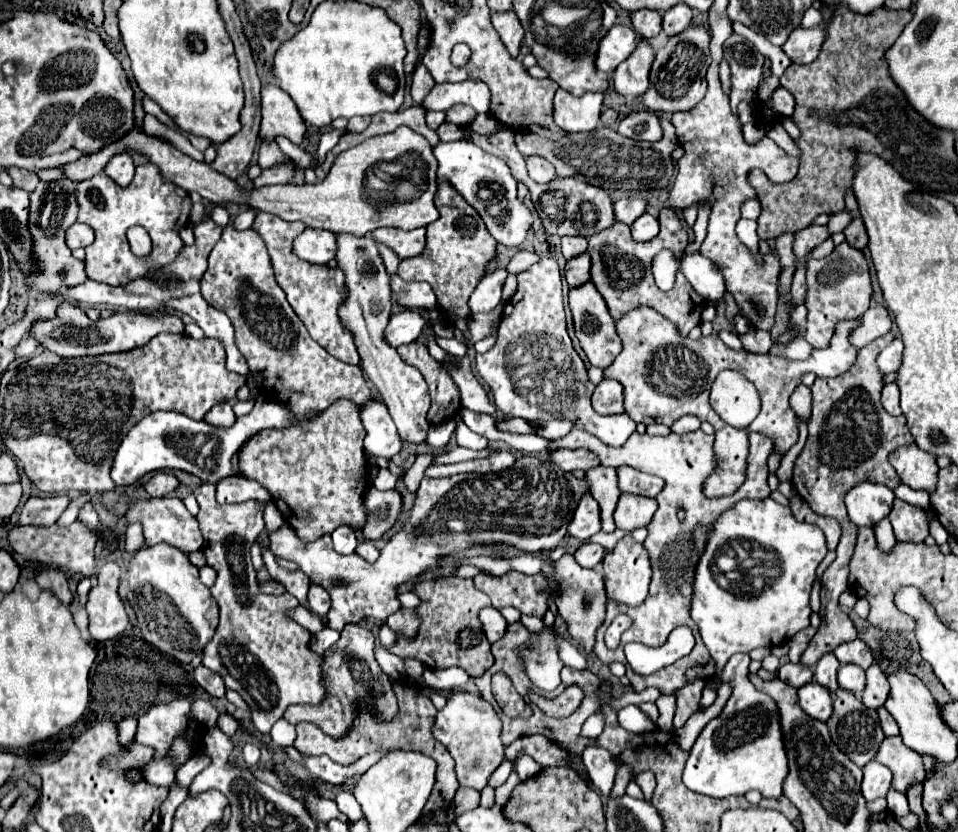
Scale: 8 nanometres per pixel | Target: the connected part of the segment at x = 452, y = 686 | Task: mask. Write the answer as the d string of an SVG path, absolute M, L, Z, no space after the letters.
M462 668L424 670L424 682L434 690L460 690L470 682L470 676Z

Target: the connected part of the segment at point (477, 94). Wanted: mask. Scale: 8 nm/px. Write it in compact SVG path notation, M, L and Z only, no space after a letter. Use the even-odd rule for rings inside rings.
M464 80L458 84L436 84L422 105L427 110L449 110L454 104L470 104L476 112L488 113L490 88L480 80Z

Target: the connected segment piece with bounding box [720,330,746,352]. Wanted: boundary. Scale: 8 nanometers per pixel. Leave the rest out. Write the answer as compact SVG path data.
M722 330L722 332L720 332L720 340L722 340L726 346L730 346L732 350L746 352L746 350L744 350L744 346L742 346L742 342L740 342L740 338L738 338L738 336L734 336L734 334L730 334L730 332L726 332L726 330Z

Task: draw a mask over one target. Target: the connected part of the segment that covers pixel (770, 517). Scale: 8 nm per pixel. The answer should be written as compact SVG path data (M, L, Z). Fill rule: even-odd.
M772 498L766 500L742 500L736 506L732 506L730 510L726 510L726 514L722 514L722 518L714 524L714 532L708 540L706 546L706 554L700 558L698 562L698 570L696 570L696 582L694 582L694 598L692 598L692 618L700 628L700 636L710 652L710 656L714 658L718 672L722 670L722 666L726 664L726 660L736 654L736 652L750 652L758 646L778 646L788 642L796 632L804 630L810 626L810 590L812 590L812 582L816 580L816 568L818 564L824 560L826 556L826 540L824 540L824 532L816 526L816 524L806 524L806 522L798 522L794 518L794 514L790 512L790 508L780 506L778 502L774 502ZM729 540L752 540L752 542L760 542L764 548L776 550L778 556L782 558L782 574L776 578L776 582L762 590L758 596L736 596L728 590L722 590L716 582L711 570L713 558L716 550L720 549Z

